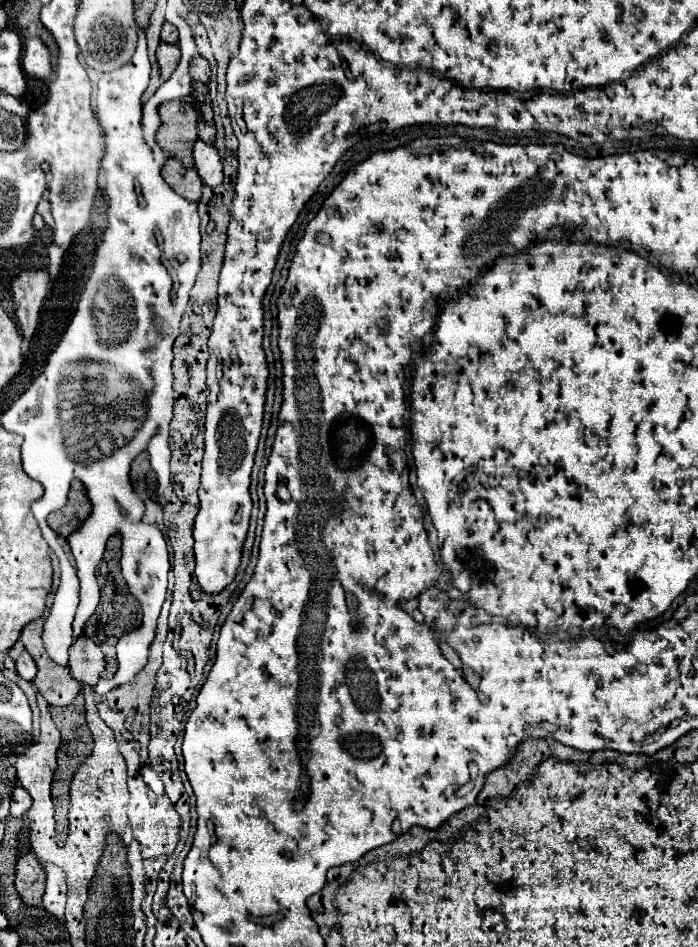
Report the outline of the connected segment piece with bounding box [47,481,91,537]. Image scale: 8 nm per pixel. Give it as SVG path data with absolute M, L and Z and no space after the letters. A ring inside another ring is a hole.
M71 481L67 505L63 509L51 513L47 517L47 523L55 533L69 537L81 525L79 521L83 521L83 517L89 515L89 511L91 511L91 505L85 495L85 487L79 481Z

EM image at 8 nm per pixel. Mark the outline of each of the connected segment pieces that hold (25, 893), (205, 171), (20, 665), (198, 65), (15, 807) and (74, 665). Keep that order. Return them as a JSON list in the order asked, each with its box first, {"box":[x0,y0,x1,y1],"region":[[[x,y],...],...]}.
[{"box":[15,853,45,905],"region":[[[25,853],[23,857],[19,857],[17,861],[17,879],[15,879],[15,887],[19,889],[19,895],[23,899],[25,905],[39,905],[43,891],[45,891],[45,869],[39,863],[39,859],[35,857],[35,853]]]},{"box":[193,141,223,187],"region":[[[195,141],[193,147],[193,157],[195,157],[195,167],[199,171],[199,177],[203,179],[205,185],[217,187],[223,181],[223,165],[217,149],[213,145],[207,145],[203,141]]]},{"box":[15,653,37,681],"region":[[[21,653],[17,659],[15,659],[15,671],[19,673],[19,677],[27,679],[27,681],[33,681],[35,679],[35,673],[37,673],[37,665],[35,665],[35,659],[31,657],[31,653]]]},{"box":[189,57,211,83],"region":[[[193,57],[191,59],[191,65],[189,65],[189,71],[191,71],[191,77],[201,81],[201,83],[207,83],[211,79],[211,69],[209,69],[209,63],[205,57]]]},{"box":[11,787,31,817],"region":[[[17,787],[11,795],[11,815],[21,817],[29,811],[29,807],[31,807],[31,795],[23,787]]]},{"box":[69,635,105,685],"region":[[[81,635],[69,649],[69,669],[71,675],[87,685],[95,685],[105,669],[105,659],[101,649],[85,635]]]}]

